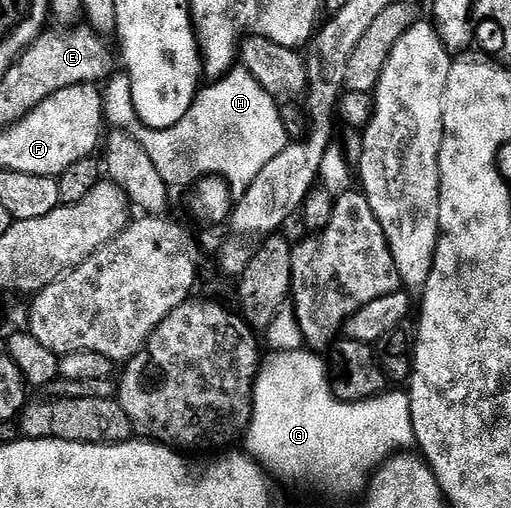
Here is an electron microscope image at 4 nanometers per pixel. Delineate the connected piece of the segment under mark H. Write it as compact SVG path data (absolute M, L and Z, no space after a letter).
M243 66L233 67L232 71L217 79L213 84L215 84L213 87L207 85L197 93L186 117L182 118L182 122L176 123L166 131L155 131L146 127L138 118L137 111L134 110L132 80L129 79L127 73L120 72L118 75L115 73L107 83L106 87L108 88L105 87L104 90L105 119L110 124L113 123L112 126L115 129L120 129L133 137L150 154L163 180L173 187L188 183L194 174L192 169L186 168L186 154L198 151L212 153L213 158L216 159L214 162L215 173L228 184L231 199L237 200L245 196L248 187L262 172L262 168L282 153L290 141L281 120L281 107L276 98L270 95Z

